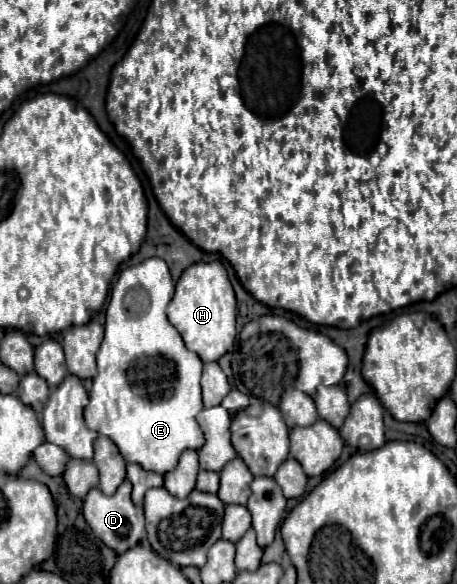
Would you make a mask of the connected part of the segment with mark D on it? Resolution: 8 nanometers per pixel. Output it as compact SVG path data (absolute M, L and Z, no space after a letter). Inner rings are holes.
M124 481L118 487L118 491L110 497L106 497L98 487L94 487L88 491L88 495L84 499L84 507L82 507L82 515L88 521L88 527L92 529L92 533L96 533L96 537L100 541L104 541L104 545L114 549L118 555L128 551L132 545L138 545L140 541L146 539L144 511L142 511L142 507L132 503L130 493L132 493L132 485L128 481Z

